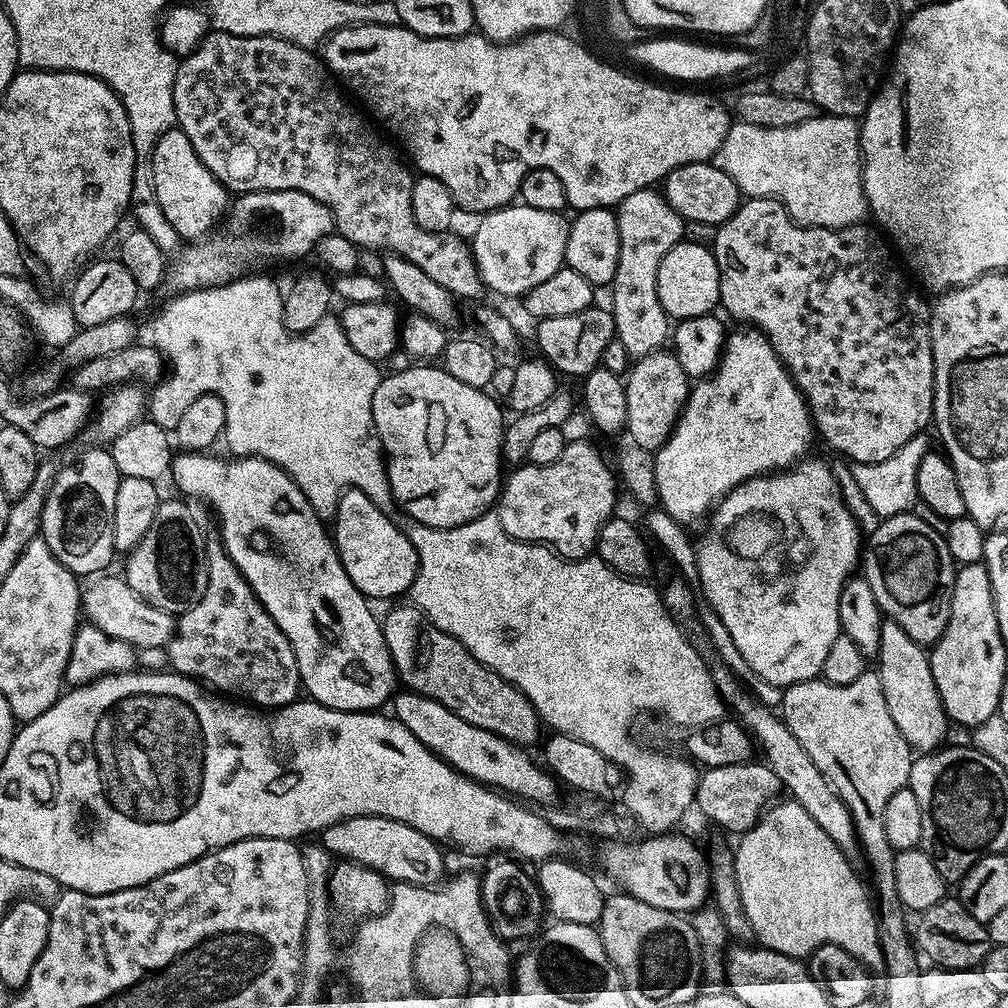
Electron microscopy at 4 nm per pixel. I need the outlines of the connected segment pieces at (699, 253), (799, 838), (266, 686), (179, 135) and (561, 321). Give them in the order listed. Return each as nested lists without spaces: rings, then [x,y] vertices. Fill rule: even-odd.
[[[683,241],[675,244],[658,266],[658,302],[673,321],[707,316],[720,304],[720,271],[716,253],[706,245]]]
[[[791,798],[773,803],[739,840],[740,845],[737,843],[734,848],[738,894],[742,898],[742,910],[746,910],[746,918],[750,918],[752,935],[763,947],[804,958],[821,944],[833,944],[846,950],[846,954],[855,956],[869,969],[881,967],[878,912],[870,899],[869,889],[866,884],[864,889],[859,874],[852,869],[853,861],[844,856],[838,846],[834,846],[818,822],[802,810],[800,803]]]
[[[209,539],[204,549],[208,567],[206,594],[190,610],[179,613],[176,631],[166,645],[167,667],[257,709],[285,708],[302,692],[298,662],[286,634],[266,614],[219,539]]]
[[[179,126],[166,130],[158,138],[152,151],[152,191],[160,212],[166,218],[169,229],[184,239],[184,242],[203,240],[223,221],[230,207],[230,193],[210,170],[194,154],[194,146],[190,146],[190,138]]]
[[[593,306],[578,314],[565,314],[563,318],[546,318],[539,321],[535,327],[536,344],[540,347],[539,355],[547,360],[561,377],[577,376],[577,378],[583,378],[589,372],[593,372],[595,368],[601,367],[600,359],[606,346],[610,346],[610,342],[616,339],[616,323],[607,307]]]

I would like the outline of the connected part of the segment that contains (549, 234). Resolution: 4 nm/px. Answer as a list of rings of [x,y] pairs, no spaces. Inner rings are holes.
[[[522,202],[483,213],[470,243],[485,289],[500,296],[523,298],[534,286],[546,282],[546,278],[565,267],[569,221],[564,218],[561,213],[534,210],[534,206]]]

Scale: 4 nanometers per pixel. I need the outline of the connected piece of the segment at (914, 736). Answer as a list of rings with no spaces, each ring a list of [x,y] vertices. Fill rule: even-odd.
[[[885,619],[880,626],[878,654],[874,657],[874,664],[880,674],[882,694],[886,694],[890,718],[894,718],[898,730],[902,730],[902,738],[906,738],[917,753],[937,751],[947,741],[944,739],[948,736],[950,721],[936,689],[932,662],[925,645],[914,642],[914,638],[910,638],[910,634],[906,634],[898,622]]]

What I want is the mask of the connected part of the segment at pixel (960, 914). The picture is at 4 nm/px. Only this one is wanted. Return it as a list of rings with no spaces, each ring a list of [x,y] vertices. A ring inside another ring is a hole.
[[[945,898],[938,901],[934,906],[930,906],[925,912],[919,913],[917,924],[914,924],[914,944],[921,953],[924,952],[932,959],[933,965],[941,968],[976,968],[984,963],[986,954],[992,948],[992,939],[988,936],[988,929],[982,922],[978,922],[978,918],[974,918],[974,914],[970,914],[970,910],[966,910],[966,906],[959,898]]]

